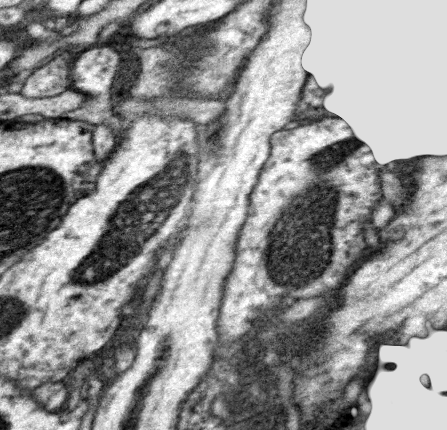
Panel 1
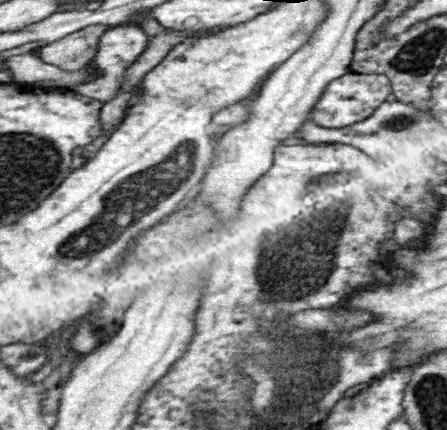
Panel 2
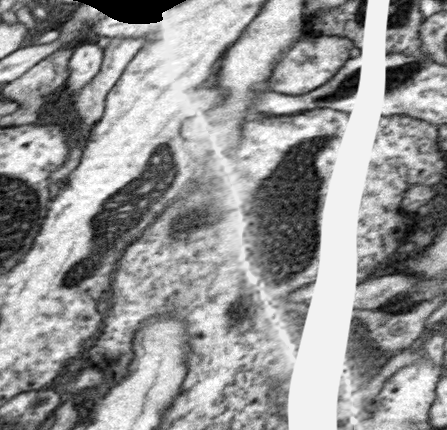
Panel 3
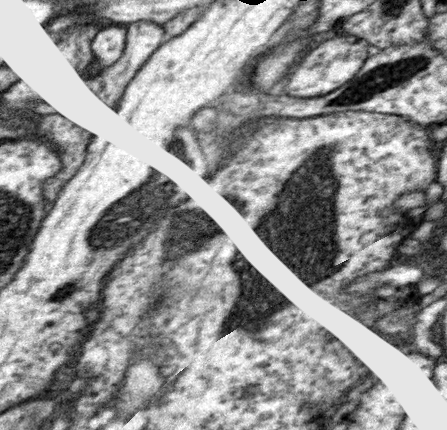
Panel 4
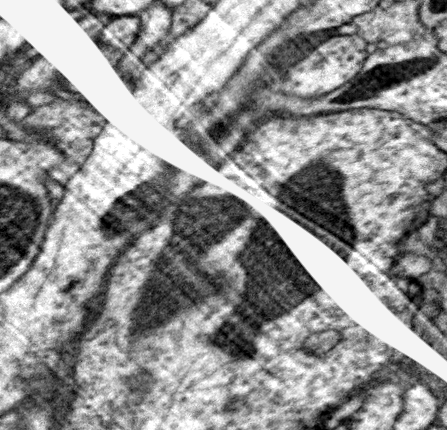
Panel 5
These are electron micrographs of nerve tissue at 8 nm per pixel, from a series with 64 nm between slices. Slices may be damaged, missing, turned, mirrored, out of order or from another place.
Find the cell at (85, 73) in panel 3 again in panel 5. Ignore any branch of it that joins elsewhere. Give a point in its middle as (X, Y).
(121, 32)

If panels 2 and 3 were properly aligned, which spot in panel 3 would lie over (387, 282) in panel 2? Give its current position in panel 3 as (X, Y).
(403, 248)

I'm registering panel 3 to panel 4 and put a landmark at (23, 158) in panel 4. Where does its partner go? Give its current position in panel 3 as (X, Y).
(23, 146)

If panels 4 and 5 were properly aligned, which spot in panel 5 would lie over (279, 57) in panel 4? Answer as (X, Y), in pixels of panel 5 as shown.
(289, 49)

